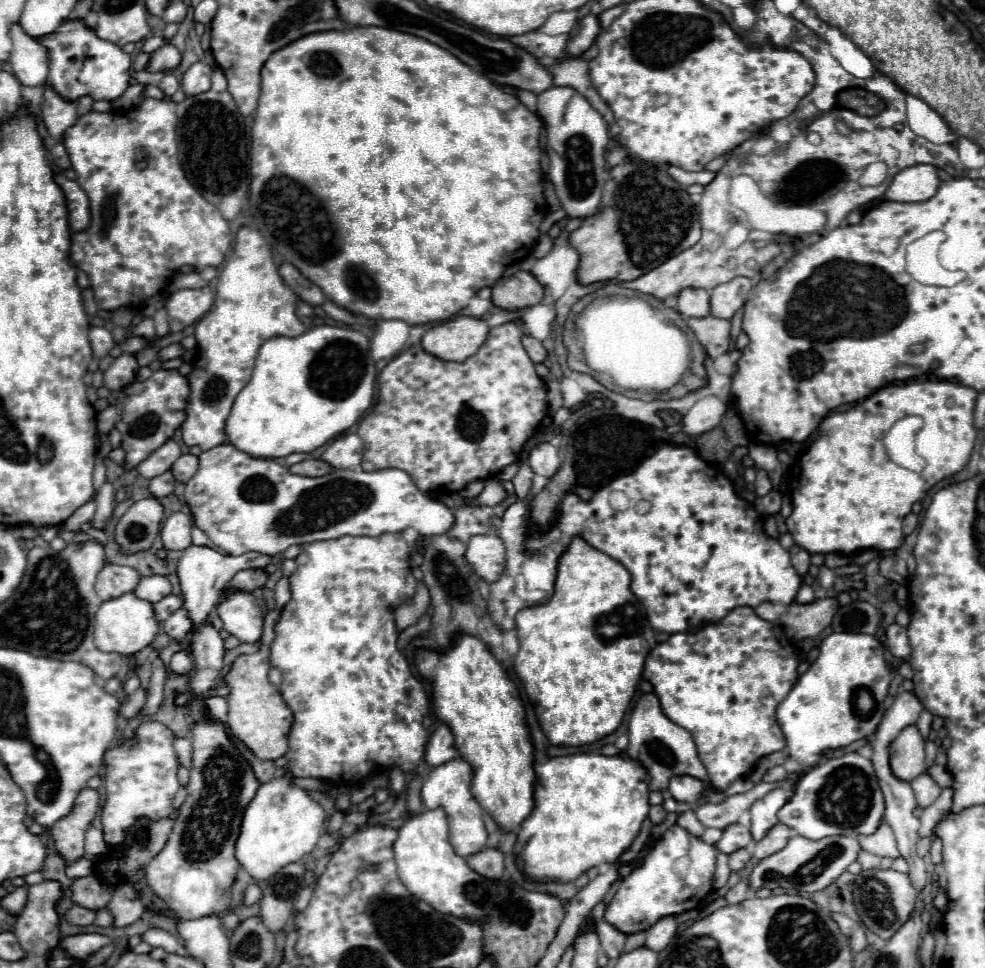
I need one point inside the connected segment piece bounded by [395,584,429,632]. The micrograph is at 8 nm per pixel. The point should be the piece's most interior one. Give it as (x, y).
(407, 614)

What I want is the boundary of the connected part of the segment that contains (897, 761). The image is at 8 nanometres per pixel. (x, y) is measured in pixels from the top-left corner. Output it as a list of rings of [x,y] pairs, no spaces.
[[[907,726],[891,744],[891,772],[895,778],[911,782],[927,772],[925,740],[917,726]]]

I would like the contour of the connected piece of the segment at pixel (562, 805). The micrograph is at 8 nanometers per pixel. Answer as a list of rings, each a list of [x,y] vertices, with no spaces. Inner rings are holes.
[[[571,754],[549,758],[545,762],[535,760],[533,768],[537,774],[533,794],[535,806],[523,820],[515,844],[515,854],[523,862],[523,870],[529,878],[573,882],[593,866],[615,862],[621,852],[631,846],[649,812],[649,774],[639,762],[623,756]]]

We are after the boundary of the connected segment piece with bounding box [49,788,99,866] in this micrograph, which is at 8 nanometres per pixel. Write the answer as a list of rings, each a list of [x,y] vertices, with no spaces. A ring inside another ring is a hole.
[[[83,788],[79,796],[75,798],[75,808],[71,814],[63,816],[63,820],[57,820],[49,832],[55,840],[55,848],[59,856],[65,860],[65,864],[75,864],[79,858],[83,858],[83,836],[87,826],[93,822],[99,808],[99,794],[97,790]]]

